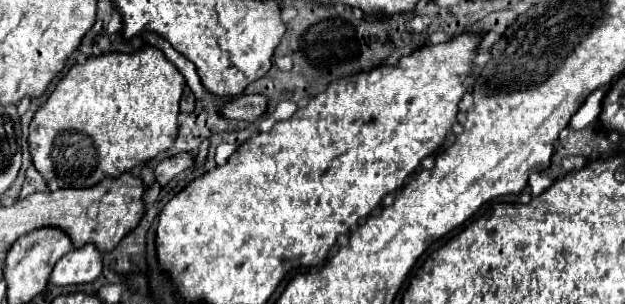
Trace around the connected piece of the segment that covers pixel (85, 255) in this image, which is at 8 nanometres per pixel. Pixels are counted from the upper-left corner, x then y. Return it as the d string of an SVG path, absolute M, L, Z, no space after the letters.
M83 245L81 249L73 249L57 261L51 271L51 283L59 287L93 283L99 277L101 267L101 253L97 253L95 245Z

